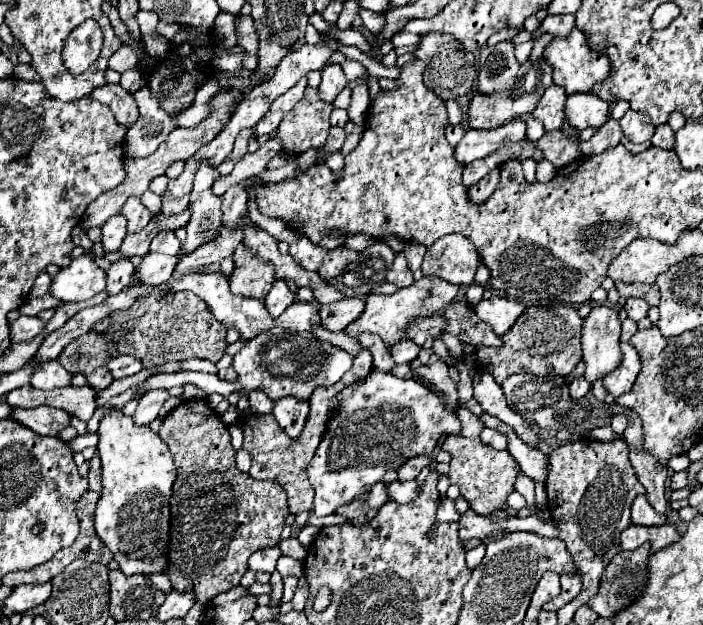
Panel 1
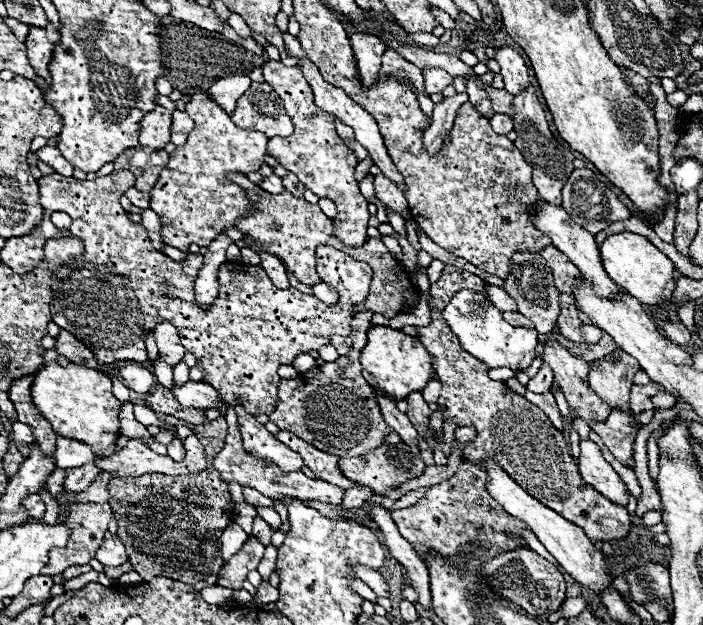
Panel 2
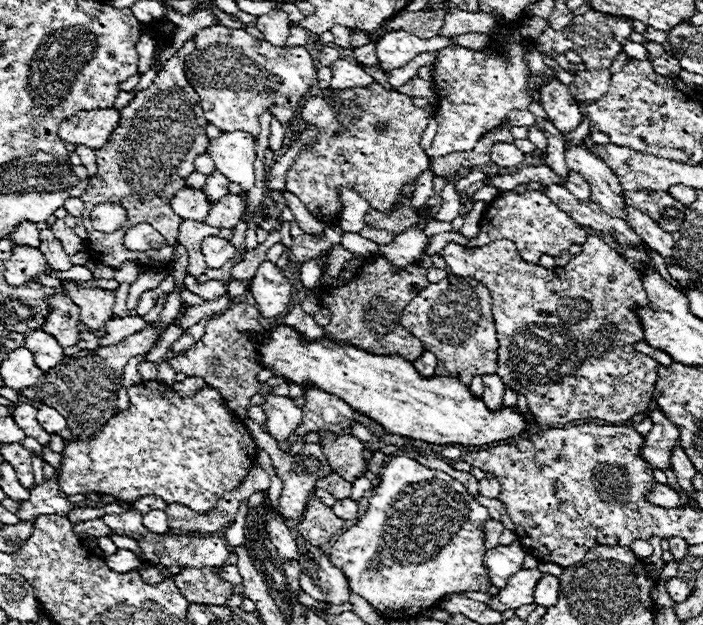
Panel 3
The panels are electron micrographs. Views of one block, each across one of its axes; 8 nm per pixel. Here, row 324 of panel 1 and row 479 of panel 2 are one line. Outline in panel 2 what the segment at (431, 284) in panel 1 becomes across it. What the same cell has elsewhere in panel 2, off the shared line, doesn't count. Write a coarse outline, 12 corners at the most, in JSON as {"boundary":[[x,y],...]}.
{"boundary":[[406,444],[340,458],[342,476],[376,494],[424,472]]}

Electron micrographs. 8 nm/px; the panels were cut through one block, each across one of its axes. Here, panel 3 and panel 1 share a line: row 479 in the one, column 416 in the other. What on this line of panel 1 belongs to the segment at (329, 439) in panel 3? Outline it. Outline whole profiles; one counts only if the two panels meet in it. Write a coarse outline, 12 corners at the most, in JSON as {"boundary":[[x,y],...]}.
{"boundary":[[414,340],[392,346],[398,364],[410,364],[420,352]]}

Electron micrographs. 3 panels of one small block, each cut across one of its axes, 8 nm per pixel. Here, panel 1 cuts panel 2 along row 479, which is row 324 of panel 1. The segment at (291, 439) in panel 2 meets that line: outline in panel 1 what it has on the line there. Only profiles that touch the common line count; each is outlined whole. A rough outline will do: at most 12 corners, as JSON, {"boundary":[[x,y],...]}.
{"boundary":[[346,298],[318,308],[320,326],[338,332],[364,310],[364,300]]}

